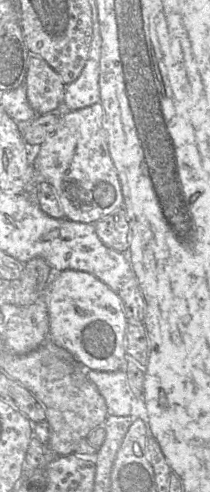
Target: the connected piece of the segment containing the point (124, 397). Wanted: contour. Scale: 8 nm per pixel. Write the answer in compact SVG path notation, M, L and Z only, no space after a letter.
M85 369L88 378L105 399L110 416L128 416L132 412L133 392L124 369L112 372Z

